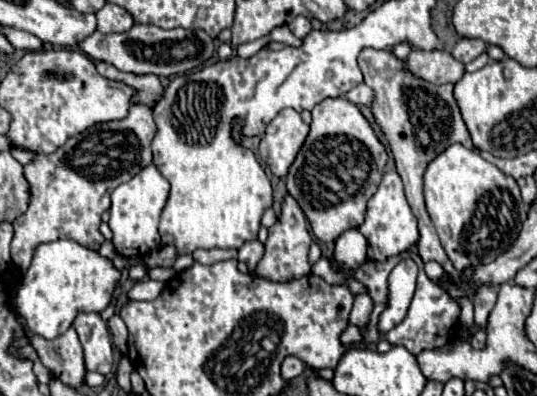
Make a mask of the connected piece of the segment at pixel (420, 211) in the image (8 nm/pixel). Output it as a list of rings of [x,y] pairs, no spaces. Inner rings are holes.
[[[367,47],[359,53],[357,61],[359,61],[359,69],[363,73],[365,85],[369,85],[375,93],[375,99],[371,103],[375,123],[381,127],[381,131],[389,143],[389,149],[395,157],[397,173],[405,187],[409,207],[419,223],[419,241],[417,241],[419,255],[423,261],[439,261],[443,265],[443,269],[455,281],[459,281],[459,273],[449,263],[449,257],[445,255],[445,251],[441,247],[441,241],[425,211],[425,201],[423,201],[423,173],[425,173],[427,165],[453,143],[461,143],[467,149],[473,149],[469,131],[461,119],[459,107],[453,97],[453,85],[451,83],[433,85],[433,83],[427,83],[427,81],[415,77],[407,69],[405,61],[397,59],[393,55],[393,51],[379,51],[379,49]],[[429,123],[431,123],[431,129],[429,129]],[[423,131],[425,131],[425,135],[419,135]]]

